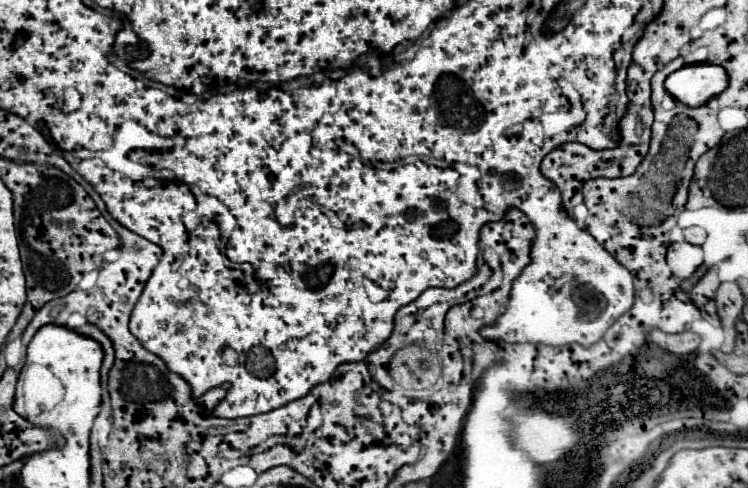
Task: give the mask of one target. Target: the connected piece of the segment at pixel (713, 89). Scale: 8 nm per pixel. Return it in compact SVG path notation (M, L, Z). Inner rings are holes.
M686 64L666 78L666 90L686 106L702 106L728 86L728 74L716 64Z

